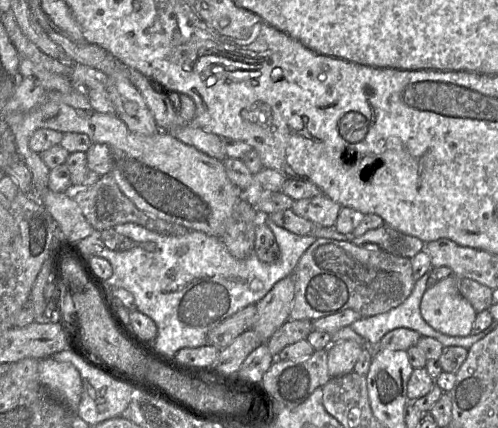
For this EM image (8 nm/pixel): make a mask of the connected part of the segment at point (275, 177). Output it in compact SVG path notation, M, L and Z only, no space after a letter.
M263 169L253 175L250 185L244 189L242 198L256 210L257 206L275 192L282 192L286 178L274 169Z

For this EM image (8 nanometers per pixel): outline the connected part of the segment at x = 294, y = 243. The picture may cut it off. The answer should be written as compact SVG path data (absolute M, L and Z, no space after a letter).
M268 215L263 216L266 220L266 224L272 230L277 243L281 243L281 267L287 262L288 266L291 264L291 267L295 269L304 252L317 240L317 238L314 236L294 234L287 229L276 225L274 222L267 220Z

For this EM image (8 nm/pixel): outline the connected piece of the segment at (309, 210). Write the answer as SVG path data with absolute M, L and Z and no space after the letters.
M321 193L311 198L294 200L291 210L316 225L334 226L341 206Z

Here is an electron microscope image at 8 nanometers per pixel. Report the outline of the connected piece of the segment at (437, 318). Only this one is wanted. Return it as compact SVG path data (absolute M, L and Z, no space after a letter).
M455 275L438 281L425 291L420 312L423 319L436 331L458 337L472 334L477 314L459 292Z

